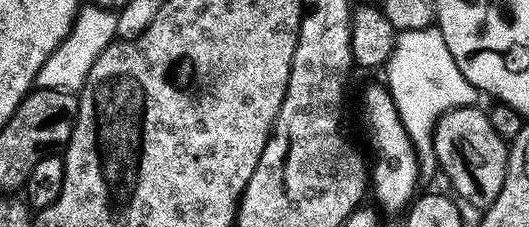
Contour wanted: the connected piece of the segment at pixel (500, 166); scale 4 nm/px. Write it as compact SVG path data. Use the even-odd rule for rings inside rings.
M476 105L458 107L437 120L433 134L438 166L449 179L451 190L477 209L490 207L504 185L509 146L492 128L489 114Z

